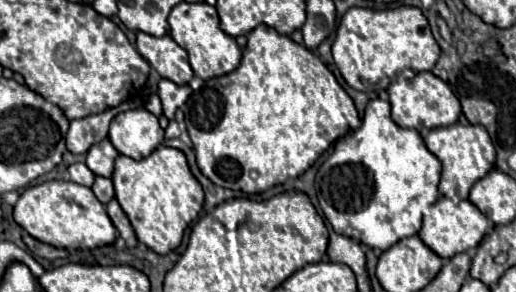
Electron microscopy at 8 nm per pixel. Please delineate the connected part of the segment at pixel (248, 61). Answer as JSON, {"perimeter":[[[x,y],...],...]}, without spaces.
{"perimeter":[[[259,25],[247,35],[241,65],[235,71],[199,83],[183,105],[183,113],[201,173],[219,187],[249,195],[263,193],[289,177],[299,177],[329,149],[329,145],[361,125],[351,97],[323,61],[307,47],[297,45],[291,37],[267,25]]]}

